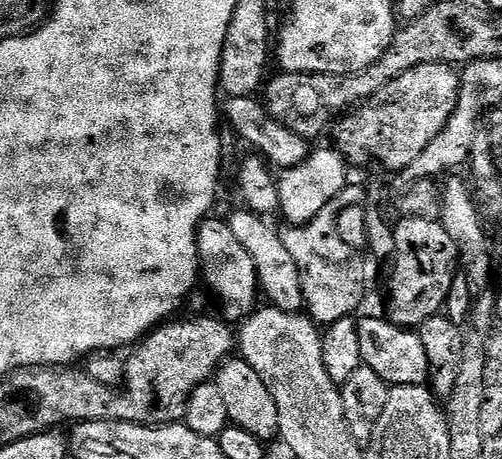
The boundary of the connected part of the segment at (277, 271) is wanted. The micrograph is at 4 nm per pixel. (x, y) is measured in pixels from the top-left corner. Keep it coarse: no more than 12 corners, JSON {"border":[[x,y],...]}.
{"border":[[241,207],[232,240],[253,261],[268,304],[296,313],[305,303],[299,267],[281,233]]}

